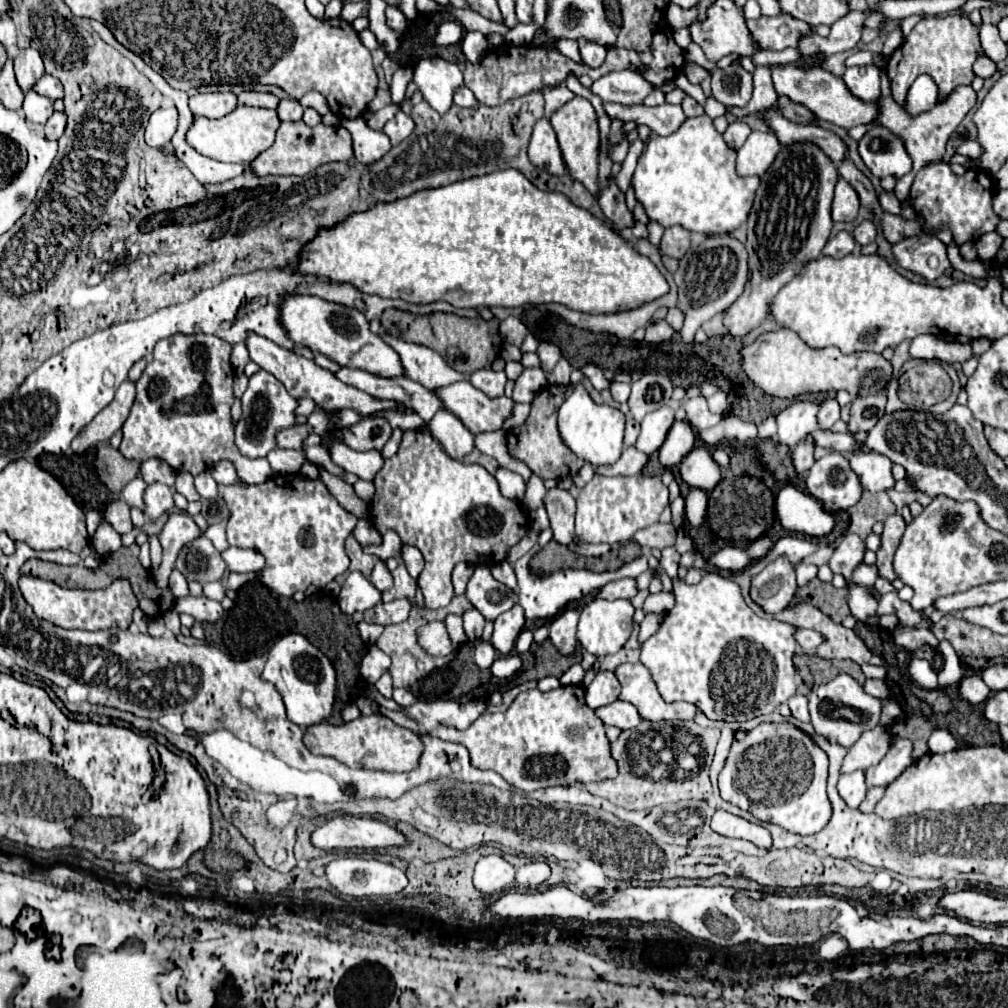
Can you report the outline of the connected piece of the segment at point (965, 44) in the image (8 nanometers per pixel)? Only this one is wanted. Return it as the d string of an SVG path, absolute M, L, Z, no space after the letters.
M946 14L920 20L906 36L906 42L900 48L896 48L896 52L890 56L886 66L886 74L892 82L894 100L902 104L906 98L906 90L920 74L928 74L934 78L934 82L940 88L940 98L948 96L956 86L972 84L972 64L982 54L984 52L978 38L978 26L974 26L968 18L958 14Z

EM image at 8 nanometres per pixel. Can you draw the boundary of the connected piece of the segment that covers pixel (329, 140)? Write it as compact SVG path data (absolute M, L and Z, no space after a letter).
M302 120L300 122L282 122L274 144L264 150L250 166L254 174L258 176L268 176L268 174L278 174L278 176L304 176L312 172L316 166L322 166L326 162L346 162L350 160L352 154L352 136L344 126L330 128L324 124L318 124L314 128L306 126Z

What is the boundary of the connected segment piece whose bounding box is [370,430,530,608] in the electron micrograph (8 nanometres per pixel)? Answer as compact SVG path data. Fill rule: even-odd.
M404 432L400 450L386 460L384 468L374 478L374 486L376 496L370 502L370 520L374 528L380 534L386 530L396 530L402 542L416 546L426 560L426 568L418 578L426 608L442 608L452 600L454 594L450 576L458 562L472 566L494 566L502 562L508 556L508 550L530 530L530 520L524 506L518 500L504 498L498 490L496 478L484 466L452 460L428 432Z

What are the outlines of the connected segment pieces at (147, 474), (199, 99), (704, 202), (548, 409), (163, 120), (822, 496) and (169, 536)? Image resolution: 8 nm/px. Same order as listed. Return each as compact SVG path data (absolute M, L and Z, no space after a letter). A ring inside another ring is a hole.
M160 458L144 460L140 466L140 474L146 484L162 482L166 486L174 486L174 480L176 480L176 472L166 462L160 462Z
M232 92L218 94L196 94L190 98L190 110L194 116L222 118L236 108L236 96Z
M702 114L700 118L688 118L684 126L674 132L672 136L654 136L646 150L642 152L638 160L638 168L632 178L636 198L644 204L648 218L656 220L664 228L668 226L682 226L690 232L700 234L728 234L746 224L746 218L752 208L754 192L760 186L758 176L738 176L736 174L736 150L732 150L724 140L722 134L714 128L712 118L708 114Z
M546 386L544 390L540 390L540 394L536 394L536 398L532 400L532 408L530 408L530 416L528 420L518 426L516 430L510 430L506 434L508 440L508 452L510 456L516 456L518 460L522 460L524 464L528 464L528 468L532 472L536 472L540 478L564 478L564 476L572 476L576 474L584 460L578 458L576 454L572 454L572 450L564 444L564 440L558 436L558 426L556 426L556 414L560 404L564 402L568 394L568 388L560 388L560 386Z
M162 106L152 112L146 126L146 144L152 148L166 146L174 136L178 126L178 110L176 106Z
M830 452L814 462L806 476L806 490L826 512L848 510L862 496L858 476L852 472L848 458L838 452Z
M170 512L170 518L166 520L162 532L158 534L158 540L160 540L160 546L162 546L162 562L152 572L152 578L154 578L158 588L168 586L170 570L174 568L176 556L182 550L182 546L192 542L200 534L202 534L202 530L196 526L196 522L190 516L180 514L180 512Z

